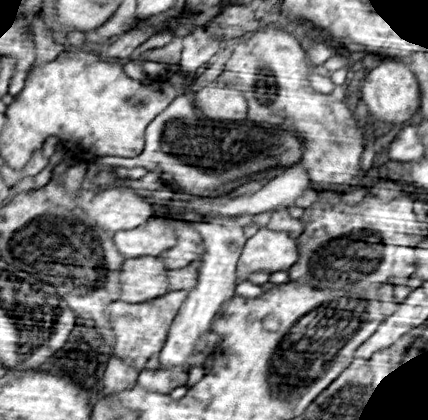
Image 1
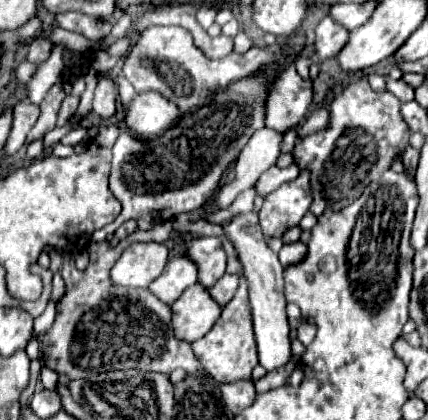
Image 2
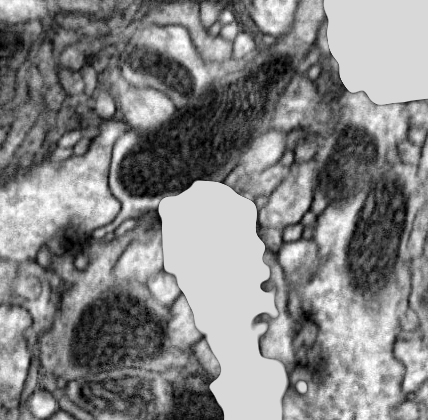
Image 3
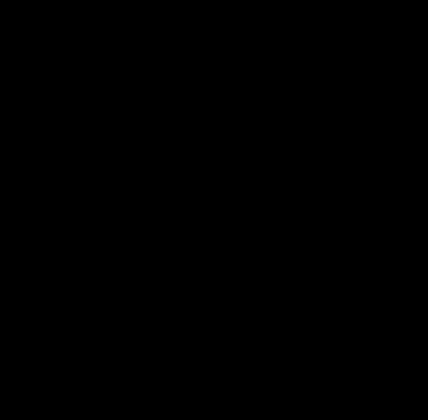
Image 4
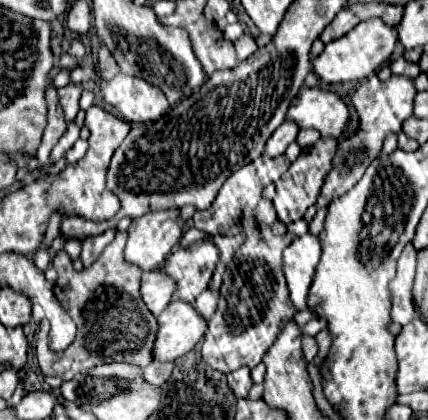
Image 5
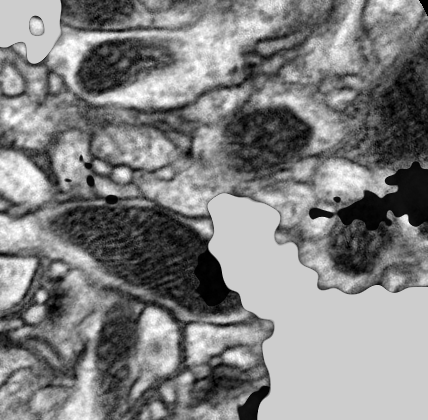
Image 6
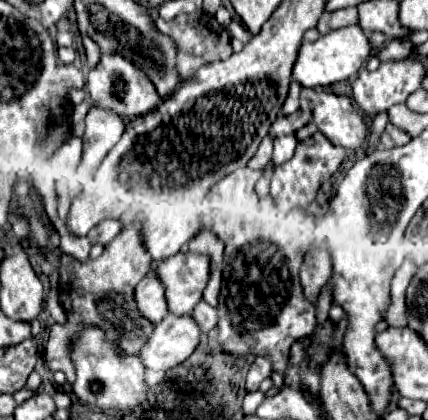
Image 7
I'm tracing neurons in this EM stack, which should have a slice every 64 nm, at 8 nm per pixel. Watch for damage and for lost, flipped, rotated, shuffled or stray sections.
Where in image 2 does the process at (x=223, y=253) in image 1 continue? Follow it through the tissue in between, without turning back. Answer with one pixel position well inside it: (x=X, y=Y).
(x=265, y=275)

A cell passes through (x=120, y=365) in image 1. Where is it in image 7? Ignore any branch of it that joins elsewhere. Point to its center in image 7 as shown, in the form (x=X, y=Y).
(x=258, y=372)

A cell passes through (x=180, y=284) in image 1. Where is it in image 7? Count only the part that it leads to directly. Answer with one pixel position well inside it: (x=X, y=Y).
(x=207, y=317)

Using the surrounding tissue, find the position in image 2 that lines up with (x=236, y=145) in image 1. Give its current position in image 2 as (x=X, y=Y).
(x=192, y=145)

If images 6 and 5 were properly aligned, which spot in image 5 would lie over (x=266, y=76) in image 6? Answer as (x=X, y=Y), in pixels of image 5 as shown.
(x=301, y=324)

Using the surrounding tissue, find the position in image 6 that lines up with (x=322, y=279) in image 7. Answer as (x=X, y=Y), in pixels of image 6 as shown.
(x=220, y=89)

